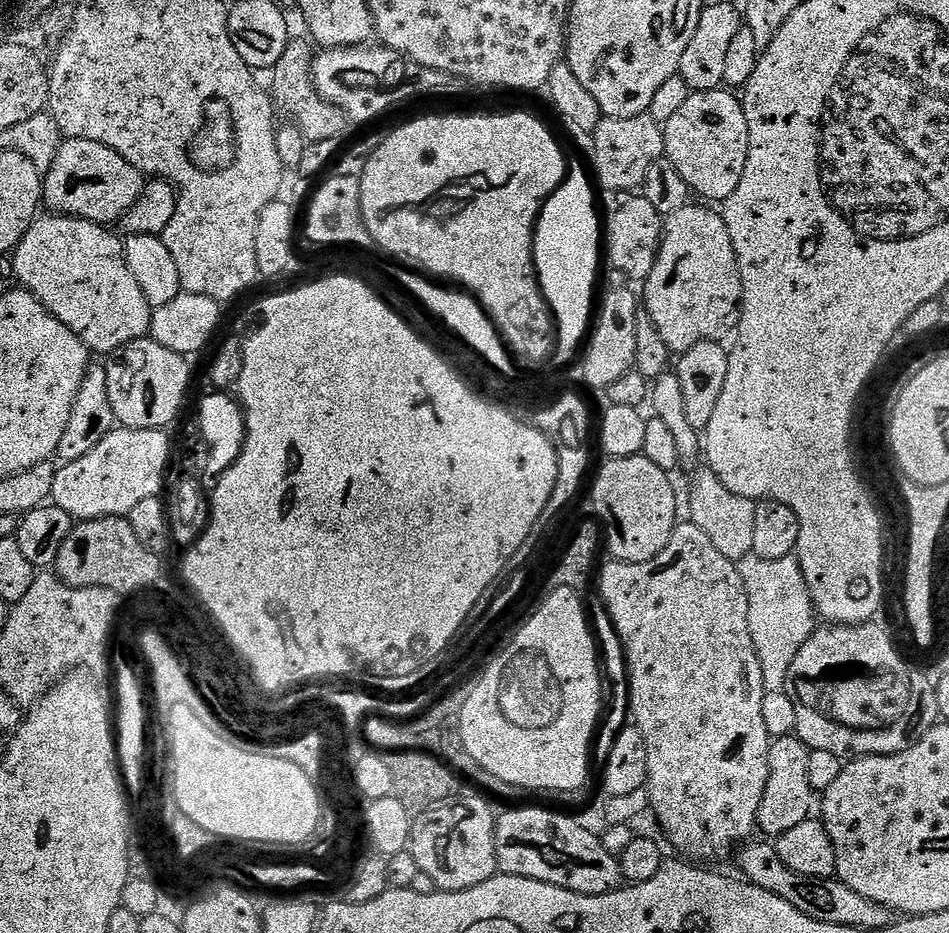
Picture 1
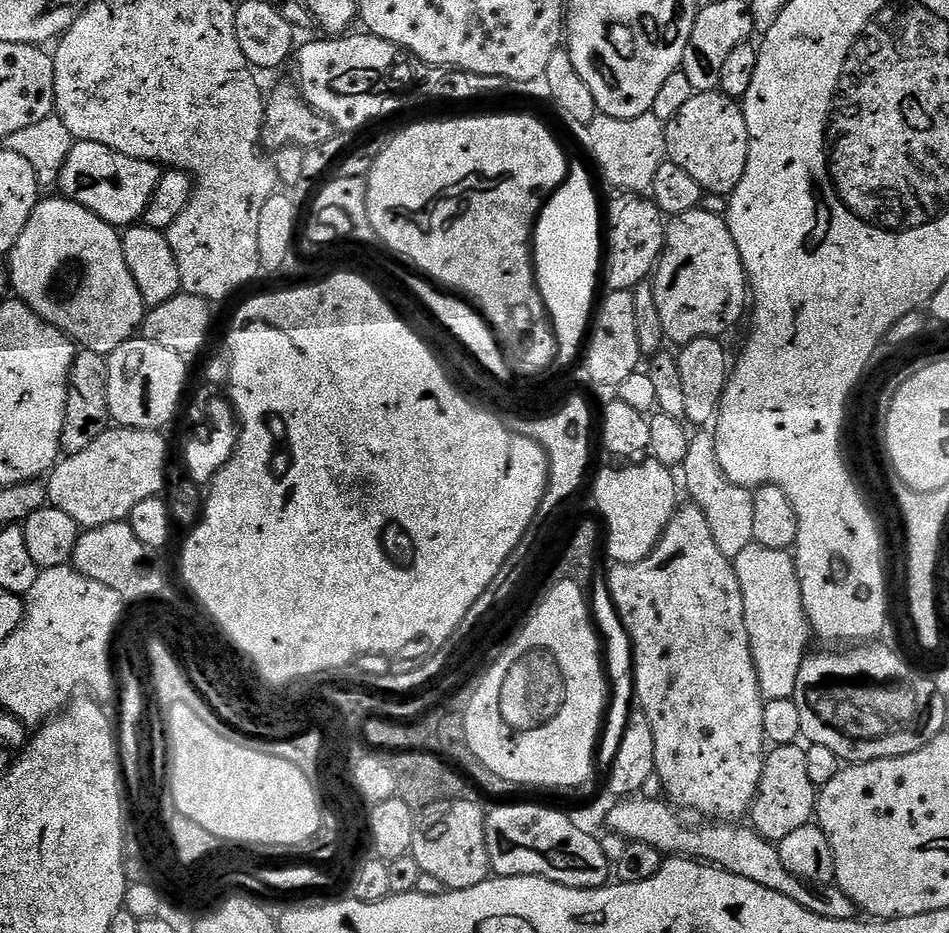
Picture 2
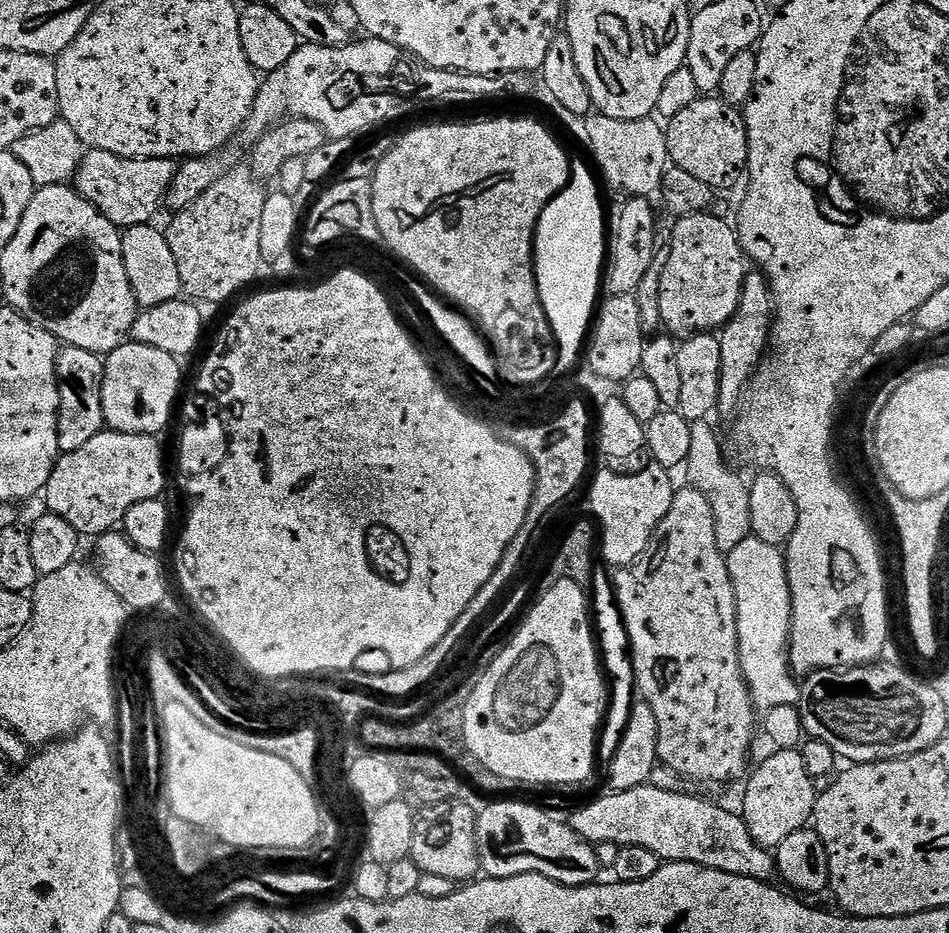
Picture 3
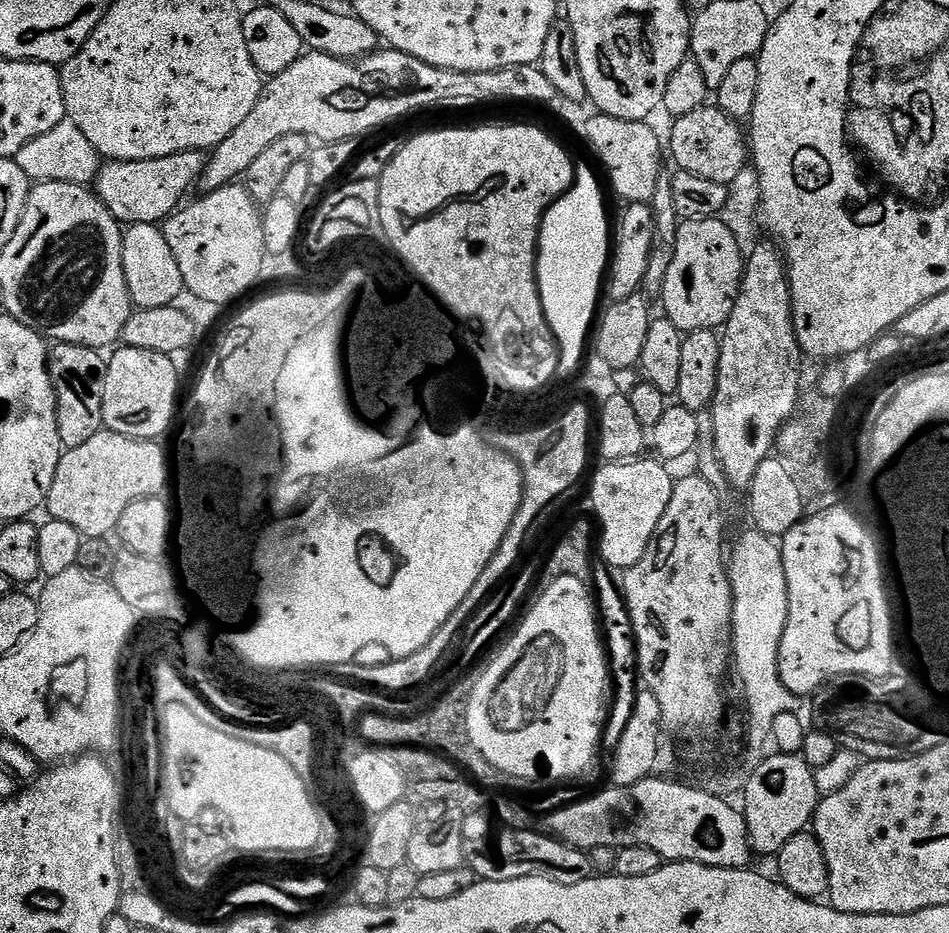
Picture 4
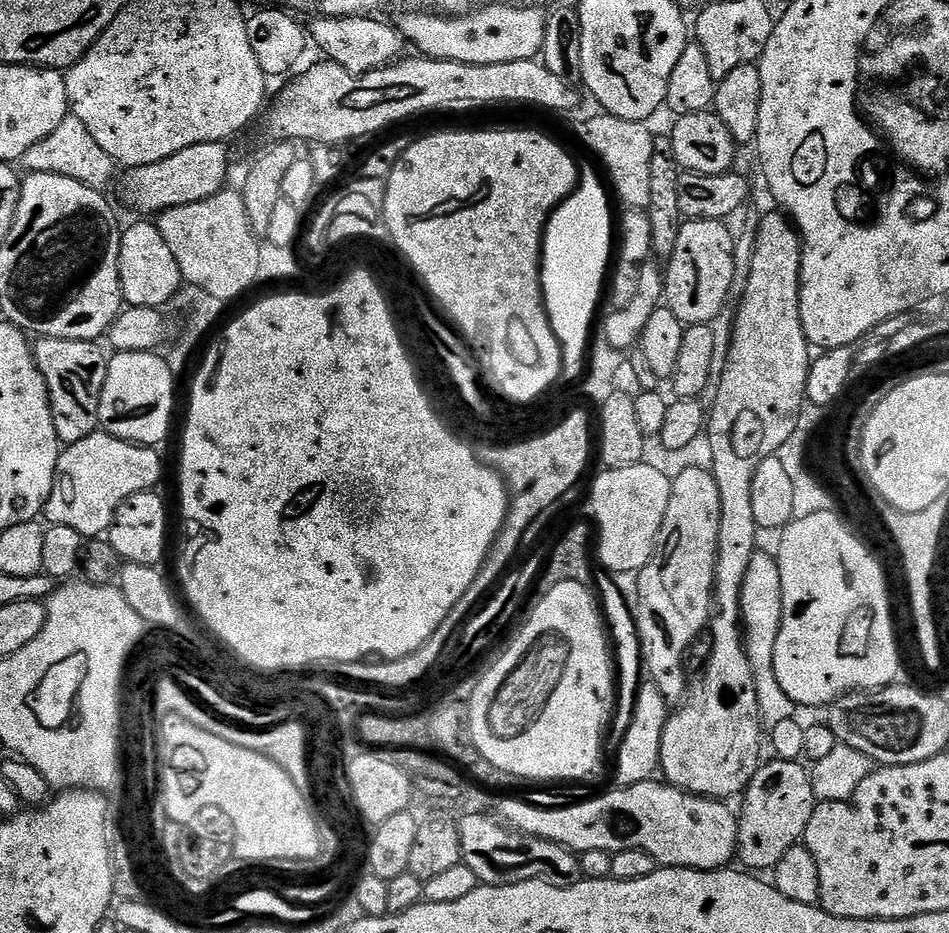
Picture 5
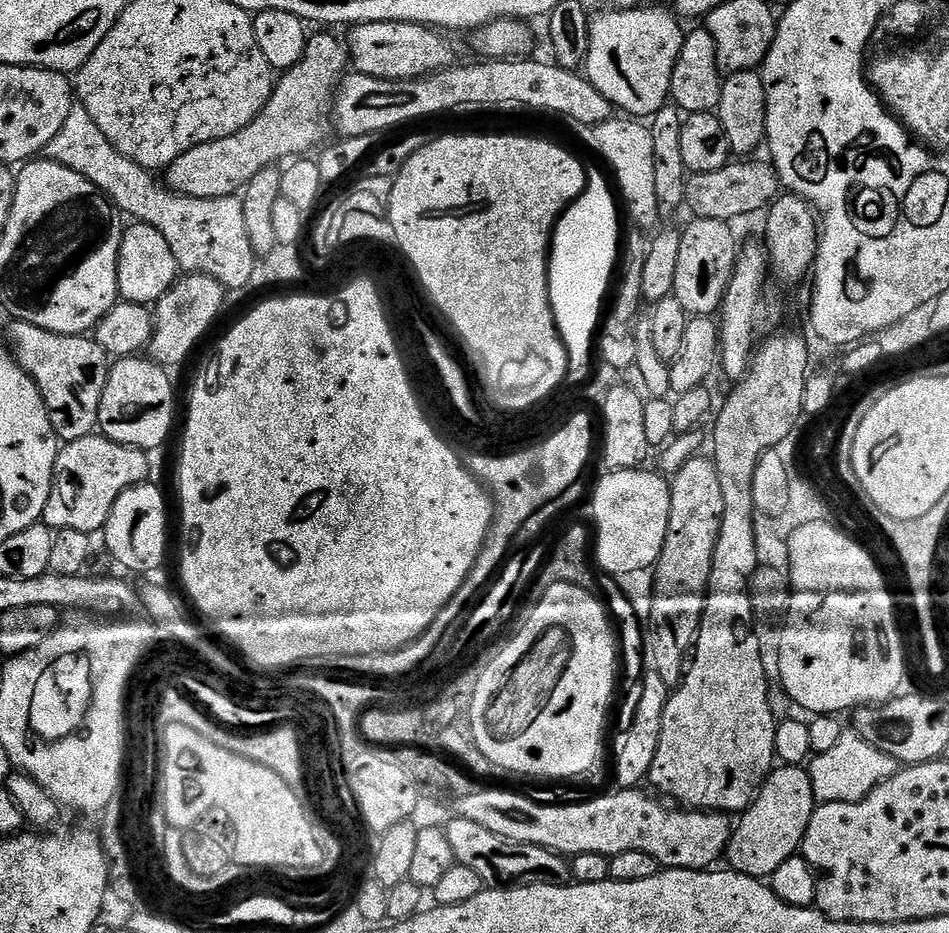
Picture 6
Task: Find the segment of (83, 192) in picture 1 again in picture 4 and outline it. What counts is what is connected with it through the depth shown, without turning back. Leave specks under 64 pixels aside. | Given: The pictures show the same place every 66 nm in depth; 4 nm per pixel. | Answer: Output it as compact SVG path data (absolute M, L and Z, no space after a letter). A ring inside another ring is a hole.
M179 152L153 160L109 160L100 165L94 191L121 225L159 225L185 203L184 195L199 185L205 167L204 152Z

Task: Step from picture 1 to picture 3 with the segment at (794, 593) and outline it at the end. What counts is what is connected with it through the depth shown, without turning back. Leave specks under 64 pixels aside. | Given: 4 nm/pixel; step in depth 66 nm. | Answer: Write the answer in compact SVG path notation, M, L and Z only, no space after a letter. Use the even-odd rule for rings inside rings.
M750 535L728 552L725 560L738 610L739 662L751 692L753 707L763 714L779 706L798 706L802 686L795 678L788 654L792 630L792 595L787 557L780 548Z

